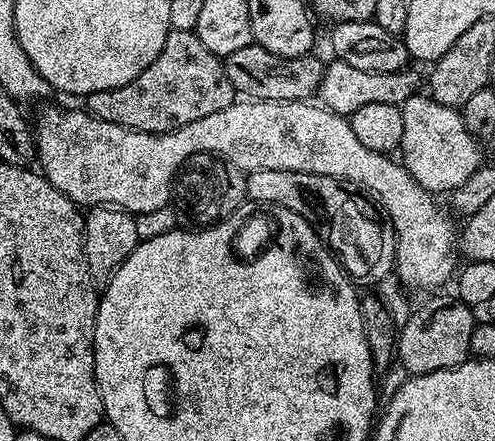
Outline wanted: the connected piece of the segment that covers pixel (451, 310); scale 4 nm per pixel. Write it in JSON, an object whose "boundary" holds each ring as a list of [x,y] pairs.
{"boundary":[[[435,297],[427,301],[397,333],[397,361],[408,374],[445,371],[465,363],[471,357],[469,338],[477,324],[472,306],[451,297]]]}

